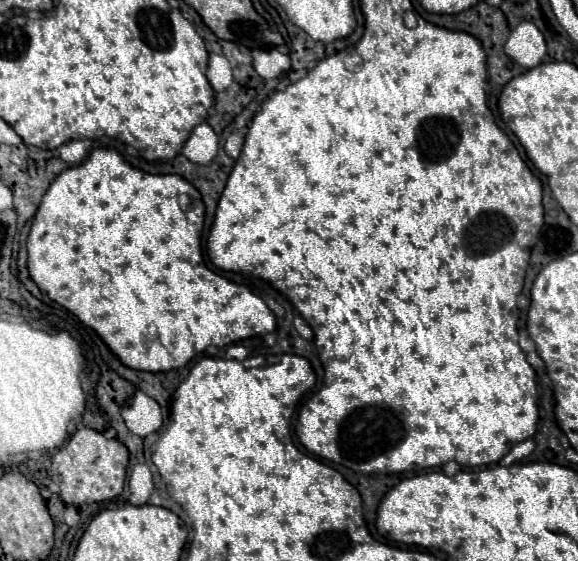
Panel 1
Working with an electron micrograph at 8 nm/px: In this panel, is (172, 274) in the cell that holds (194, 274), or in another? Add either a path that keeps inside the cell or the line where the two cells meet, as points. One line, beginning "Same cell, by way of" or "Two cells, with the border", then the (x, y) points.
Same cell, by way of (178, 264)

